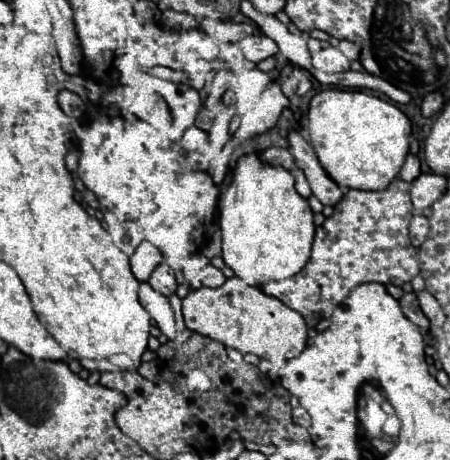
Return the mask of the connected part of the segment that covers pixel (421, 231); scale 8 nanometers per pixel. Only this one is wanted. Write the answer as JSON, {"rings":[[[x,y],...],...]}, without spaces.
{"rings":[[[415,214],[411,220],[411,232],[409,232],[411,244],[415,248],[419,248],[423,244],[423,240],[427,238],[427,234],[429,234],[429,220],[423,214]]]}

